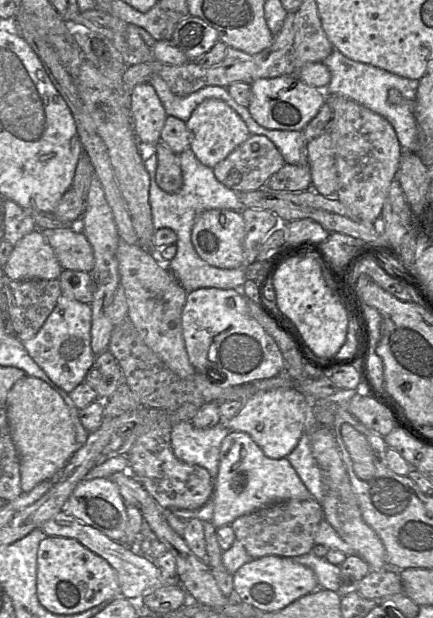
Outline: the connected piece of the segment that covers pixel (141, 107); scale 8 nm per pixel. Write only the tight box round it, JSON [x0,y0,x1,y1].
[130,82,167,145]

